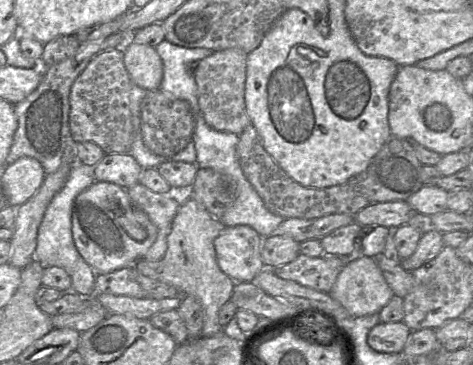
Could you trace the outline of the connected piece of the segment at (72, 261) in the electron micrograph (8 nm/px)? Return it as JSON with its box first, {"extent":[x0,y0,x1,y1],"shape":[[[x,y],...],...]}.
{"extent":[34,162,96,298],"shape":[[[79,162],[72,168],[63,188],[49,203],[38,229],[37,245],[34,252],[36,260],[43,268],[63,268],[72,280],[72,291],[84,298],[93,297],[96,272],[85,262],[77,251],[71,229],[72,207],[76,197],[94,183],[93,167]]]}

